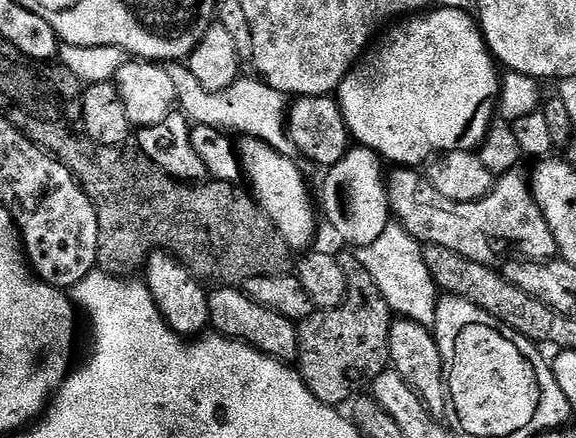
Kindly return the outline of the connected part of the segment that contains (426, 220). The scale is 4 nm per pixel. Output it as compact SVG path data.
M415 169L400 170L398 222L421 244L444 246L469 261L494 264L494 259L507 257L502 255L509 254L518 243L524 260L550 261L559 255L559 246L531 192L530 178L520 171L514 169L498 176L491 194L484 199L458 203L441 197L426 174Z

